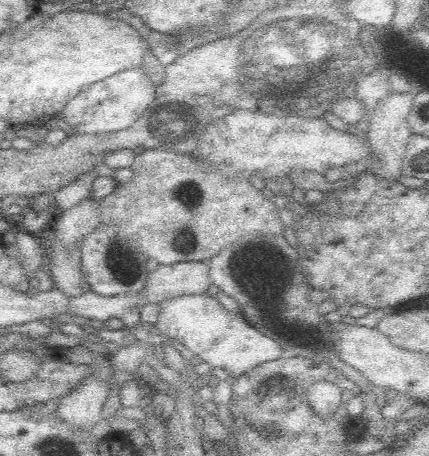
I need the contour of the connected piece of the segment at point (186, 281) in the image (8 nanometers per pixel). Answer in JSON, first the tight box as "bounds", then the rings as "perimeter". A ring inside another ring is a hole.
{"bounds":[142,262,210,303],"perimeter":[[[177,262],[173,266],[157,266],[157,270],[150,270],[149,276],[143,285],[142,300],[146,303],[167,302],[177,296],[192,295],[206,292],[209,288],[210,276],[207,274],[209,266],[205,262]]]}

